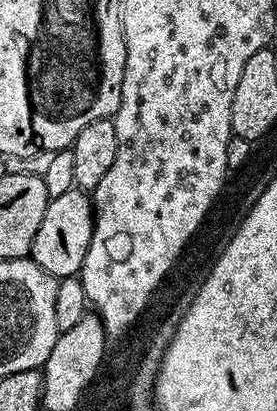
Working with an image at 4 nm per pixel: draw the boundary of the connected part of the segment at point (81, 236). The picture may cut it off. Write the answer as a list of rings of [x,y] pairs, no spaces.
[[[74,187],[66,191],[66,195],[51,198],[46,215],[42,215],[42,223],[38,226],[38,235],[32,240],[31,260],[57,279],[77,276],[90,247],[93,220],[92,199],[85,190]]]

